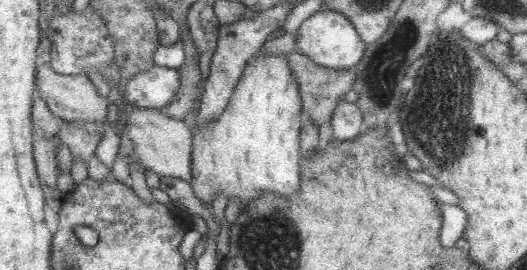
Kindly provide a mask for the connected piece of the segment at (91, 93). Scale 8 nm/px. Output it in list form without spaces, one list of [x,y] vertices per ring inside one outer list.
[[[39,63],[37,68],[38,91],[49,105],[49,110],[61,120],[67,121],[93,121],[98,126],[107,122],[111,102],[103,98],[86,75],[61,75],[49,63]]]

